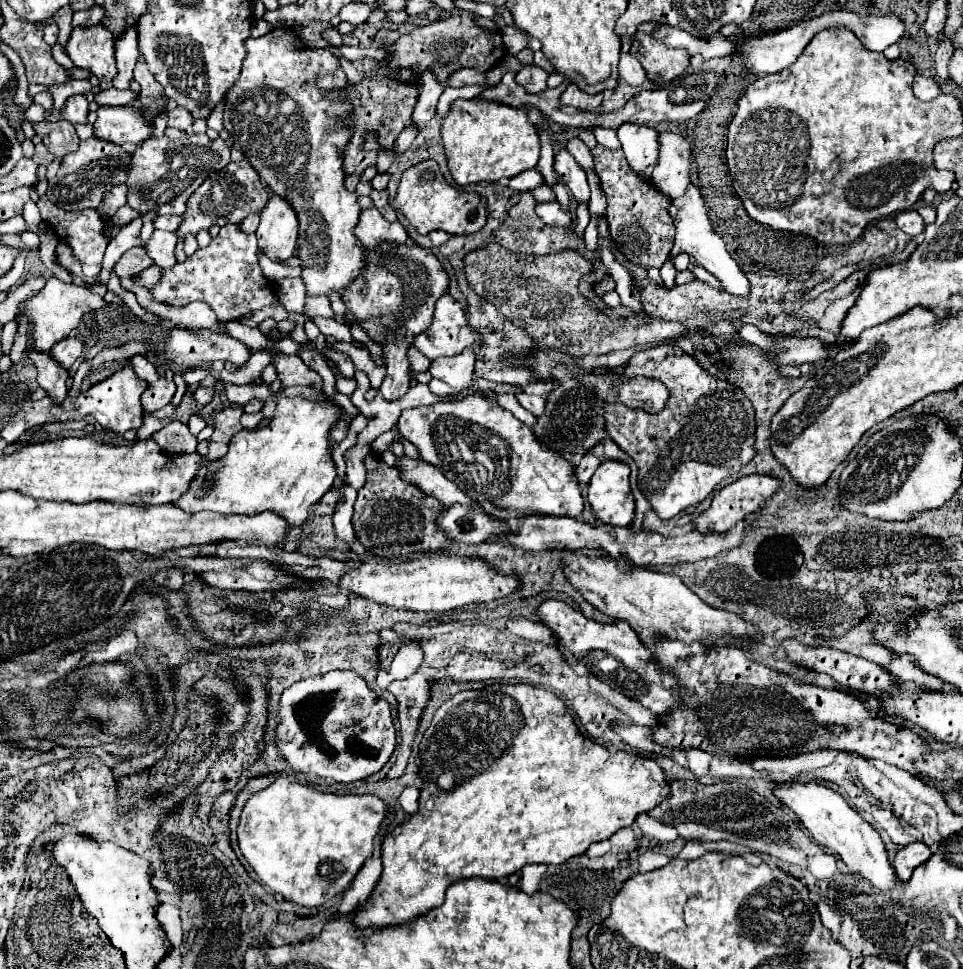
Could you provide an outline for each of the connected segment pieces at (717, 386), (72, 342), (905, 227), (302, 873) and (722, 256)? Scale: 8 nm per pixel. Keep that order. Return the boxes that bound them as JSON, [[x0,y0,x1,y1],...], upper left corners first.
[[606,344,754,520],[50,334,86,370],[896,210,924,236],[238,778,388,906],[668,184,748,294]]

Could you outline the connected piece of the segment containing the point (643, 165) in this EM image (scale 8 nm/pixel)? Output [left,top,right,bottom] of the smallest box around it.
[616,124,658,178]

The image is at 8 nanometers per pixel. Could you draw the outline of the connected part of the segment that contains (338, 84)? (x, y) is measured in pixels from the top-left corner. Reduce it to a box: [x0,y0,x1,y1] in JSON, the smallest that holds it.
[224,26,364,294]

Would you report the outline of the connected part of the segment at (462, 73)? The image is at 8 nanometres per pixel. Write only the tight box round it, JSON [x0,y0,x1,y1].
[448,68,486,88]

